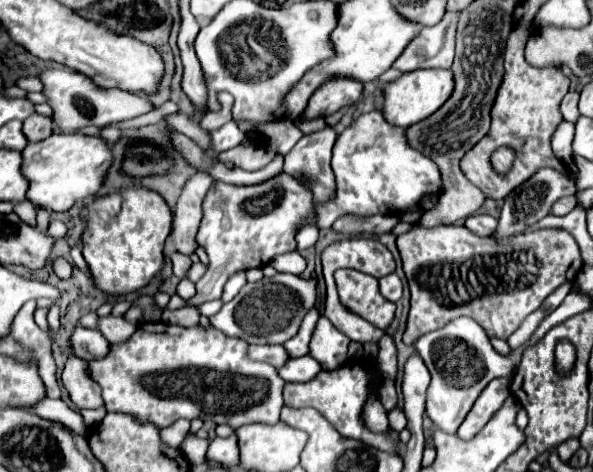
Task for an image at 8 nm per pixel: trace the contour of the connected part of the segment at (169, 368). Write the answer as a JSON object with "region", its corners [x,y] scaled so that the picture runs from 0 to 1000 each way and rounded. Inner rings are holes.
{"region":[[[239,682],[216,729],[185,733],[189,746],[175,763],[152,767],[152,792],[172,822],[182,873],[216,873],[233,890],[263,894],[270,907],[287,903],[300,886],[341,886],[344,894],[384,898],[395,911],[411,898],[445,894],[465,898],[472,890],[479,805],[465,780],[445,767],[425,767],[415,754],[415,725],[408,716],[381,712],[364,695],[307,695],[280,682]]]}

